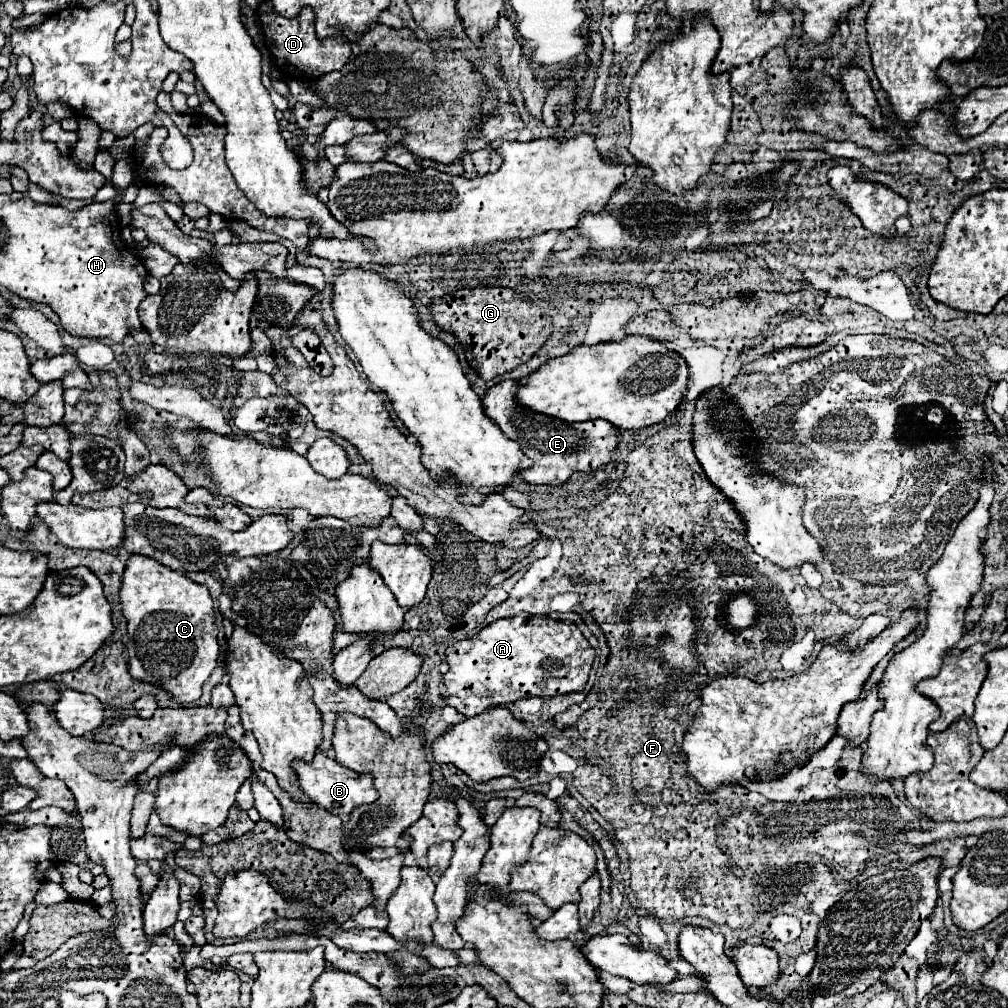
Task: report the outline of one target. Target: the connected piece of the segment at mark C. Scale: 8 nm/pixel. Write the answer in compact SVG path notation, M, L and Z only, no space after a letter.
M130 554L122 574L120 604L128 620L126 648L130 674L136 680L166 688L176 702L196 702L202 694L202 684L216 668L220 652L208 588L152 558Z

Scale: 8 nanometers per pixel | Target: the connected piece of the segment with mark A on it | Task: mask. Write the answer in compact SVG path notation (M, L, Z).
M518 614L512 618L496 620L488 626L484 626L476 636L454 642L446 648L446 662L448 672L444 674L444 702L452 708L456 708L466 718L484 712L490 706L508 704L526 696L558 696L582 690L588 682L588 672L594 662L594 648L588 644L588 640L582 636L582 632L572 622L564 620L552 620L546 616L530 616L530 614Z

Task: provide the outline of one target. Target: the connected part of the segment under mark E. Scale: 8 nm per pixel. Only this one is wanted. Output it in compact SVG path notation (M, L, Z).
M504 380L500 384L494 384L486 390L482 396L482 404L486 410L486 416L492 418L508 436L510 440L518 440L522 452L534 460L532 468L526 468L520 472L520 476L530 484L550 484L558 486L570 478L572 472L594 472L596 468L610 462L612 450L618 444L616 442L616 428L612 428L606 420L588 420L582 424L564 422L558 418L548 418L544 414L536 414L520 404L516 400L520 384L516 380Z

